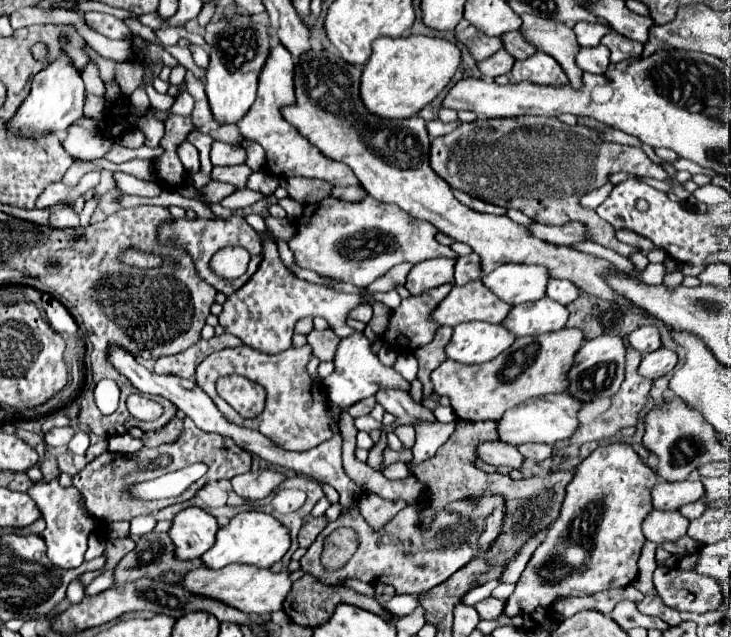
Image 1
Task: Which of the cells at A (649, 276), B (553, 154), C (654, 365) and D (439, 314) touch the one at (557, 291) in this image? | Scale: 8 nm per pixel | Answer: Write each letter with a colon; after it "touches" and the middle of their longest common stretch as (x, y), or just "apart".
A: apart
B: apart
C: apart
D: apart

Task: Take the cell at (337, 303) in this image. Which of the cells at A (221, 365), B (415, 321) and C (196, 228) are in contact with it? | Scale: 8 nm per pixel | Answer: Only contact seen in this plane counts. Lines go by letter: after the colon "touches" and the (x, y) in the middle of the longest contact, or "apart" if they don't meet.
A: touches (266, 353)
B: apart
C: touches (255, 270)

